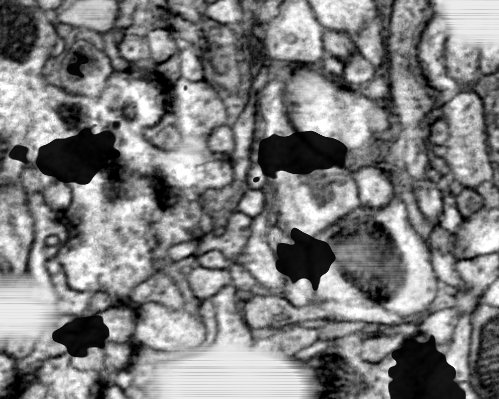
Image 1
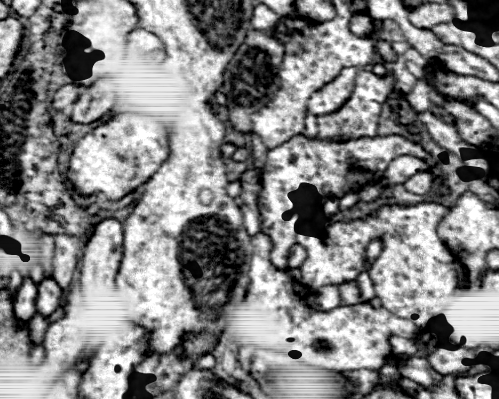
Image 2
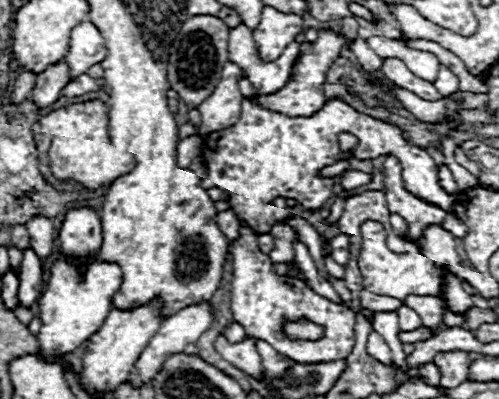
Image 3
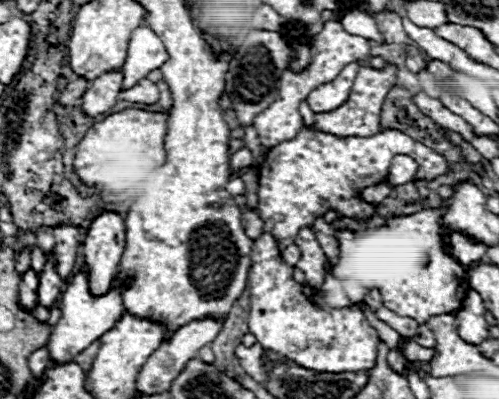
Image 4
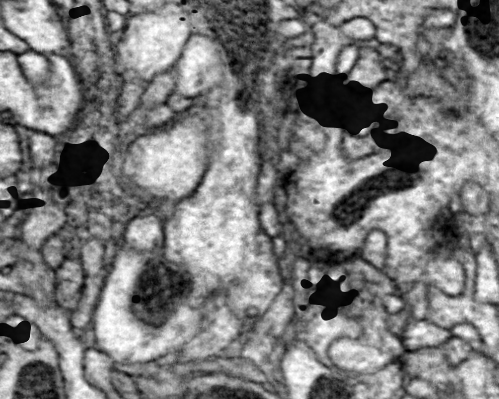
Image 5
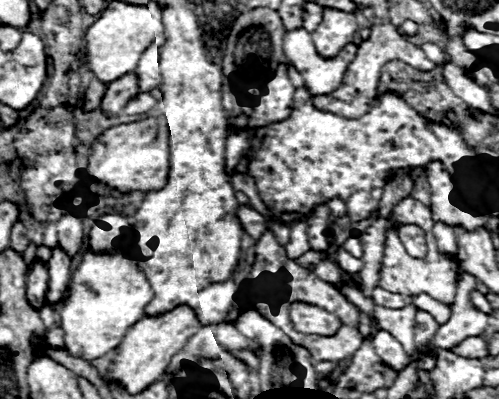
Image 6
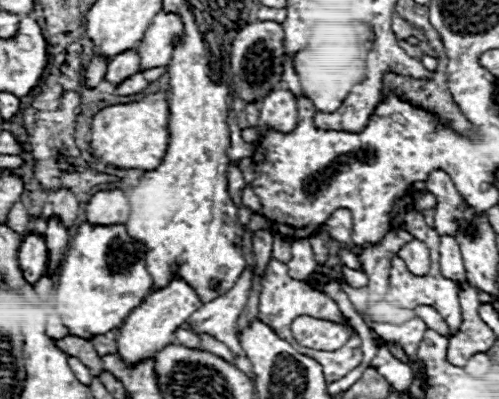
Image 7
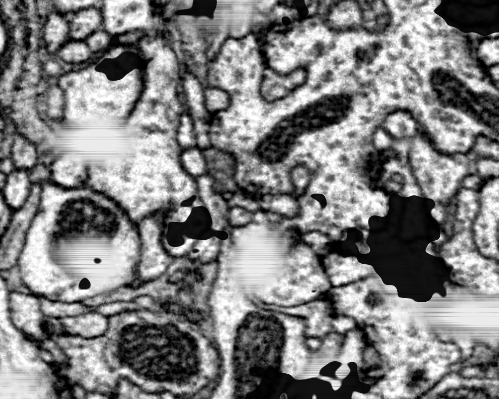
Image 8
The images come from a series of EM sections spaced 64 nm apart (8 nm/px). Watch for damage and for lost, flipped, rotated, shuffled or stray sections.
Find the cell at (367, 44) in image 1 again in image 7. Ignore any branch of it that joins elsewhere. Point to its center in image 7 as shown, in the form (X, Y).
(96, 71)

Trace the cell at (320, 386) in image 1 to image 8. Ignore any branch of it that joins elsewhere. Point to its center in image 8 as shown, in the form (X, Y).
(156, 353)

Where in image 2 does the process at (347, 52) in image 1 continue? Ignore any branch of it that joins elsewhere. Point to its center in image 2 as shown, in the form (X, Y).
(100, 99)

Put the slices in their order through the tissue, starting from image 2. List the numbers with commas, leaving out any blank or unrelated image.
2, 4, 3, 6, 7, 5, 8, 1

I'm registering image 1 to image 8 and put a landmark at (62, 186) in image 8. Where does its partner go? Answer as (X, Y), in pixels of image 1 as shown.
(385, 209)

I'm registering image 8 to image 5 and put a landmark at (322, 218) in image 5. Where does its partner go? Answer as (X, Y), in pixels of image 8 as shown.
(246, 156)

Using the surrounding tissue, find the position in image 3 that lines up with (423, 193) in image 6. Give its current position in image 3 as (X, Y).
(377, 185)

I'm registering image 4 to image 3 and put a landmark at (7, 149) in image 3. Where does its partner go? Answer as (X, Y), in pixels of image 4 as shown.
(38, 139)

